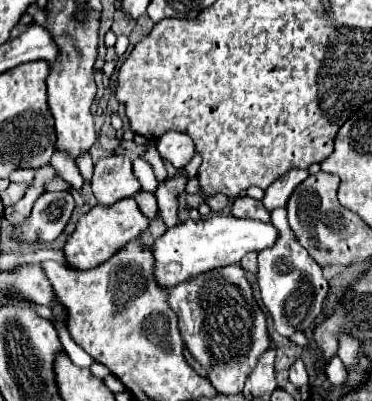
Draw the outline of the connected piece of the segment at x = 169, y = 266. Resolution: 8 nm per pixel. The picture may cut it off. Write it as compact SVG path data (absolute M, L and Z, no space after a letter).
M214 214L210 218L204 218L194 222L188 220L184 224L172 226L154 240L152 244L152 256L154 256L154 280L160 288L172 288L184 282L190 282L192 278L216 270L228 264L240 264L240 258L248 252L260 252L274 244L276 232L272 224L254 222L246 218L234 218L230 214Z

